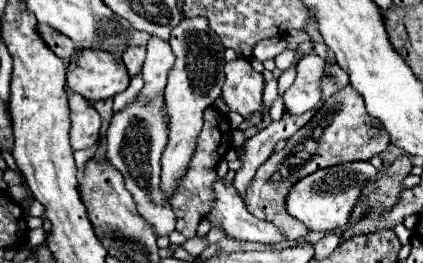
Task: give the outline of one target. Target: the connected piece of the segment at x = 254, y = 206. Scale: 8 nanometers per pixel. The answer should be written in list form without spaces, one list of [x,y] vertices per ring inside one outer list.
[[[348,84],[340,92],[332,94],[322,102],[322,108],[310,118],[306,126],[302,126],[294,136],[286,140],[284,150],[280,154],[272,154],[256,172],[252,178],[248,190],[246,190],[246,208],[260,220],[268,220],[276,224],[280,230],[286,232],[288,240],[298,240],[308,234],[306,226],[298,224],[292,216],[286,216],[286,192],[290,190],[290,184],[298,182],[300,178],[312,174],[318,168],[328,168],[344,162],[354,160],[368,160],[380,152],[386,150],[390,144],[390,136],[386,130],[378,128],[378,120],[374,120],[366,108],[362,96]]]

